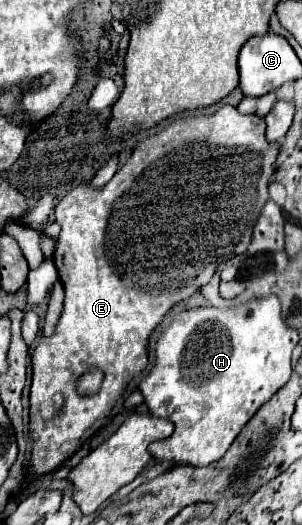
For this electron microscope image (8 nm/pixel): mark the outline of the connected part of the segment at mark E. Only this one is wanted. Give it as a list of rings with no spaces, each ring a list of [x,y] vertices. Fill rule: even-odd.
[[[221,106],[217,112],[213,114],[201,114],[201,116],[187,116],[187,118],[179,118],[175,122],[171,122],[169,126],[165,126],[163,130],[147,136],[145,140],[141,140],[131,156],[127,158],[127,162],[115,172],[115,176],[101,188],[93,188],[89,182],[83,182],[79,186],[75,186],[71,192],[67,192],[67,196],[57,204],[55,208],[55,222],[61,226],[61,234],[57,238],[57,246],[53,252],[53,262],[57,266],[59,278],[63,282],[65,288],[65,308],[63,314],[55,326],[53,336],[49,338],[41,338],[37,348],[31,354],[31,364],[33,364],[33,380],[31,380],[31,422],[29,422],[29,434],[31,434],[31,442],[33,442],[33,452],[31,452],[31,462],[29,462],[29,472],[33,476],[41,476],[47,474],[51,470],[55,470],[65,458],[73,456],[81,444],[97,432],[97,428],[103,424],[103,420],[109,416],[111,408],[115,406],[117,398],[123,394],[127,382],[137,376],[141,370],[147,368],[147,338],[153,332],[153,328],[163,320],[163,316],[167,314],[167,310],[181,302],[187,300],[191,294],[195,294],[203,284],[207,284],[215,270],[217,264],[223,260],[231,260],[237,254],[243,254],[251,242],[251,232],[255,226],[255,220],[259,218],[261,208],[265,206],[265,202],[269,200],[269,192],[267,192],[267,184],[275,172],[275,158],[279,152],[279,144],[267,144],[265,140],[265,120],[249,114],[243,116],[237,112],[235,106]],[[89,368],[99,368],[105,372],[105,380],[103,386],[99,390],[99,394],[95,396],[77,396],[75,392],[75,382],[77,378],[87,372]]]

